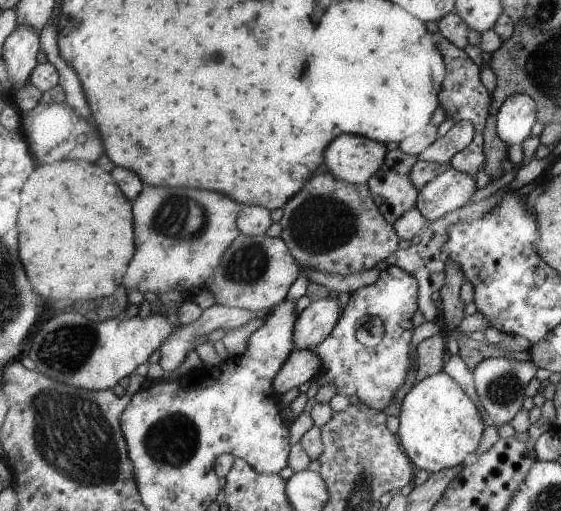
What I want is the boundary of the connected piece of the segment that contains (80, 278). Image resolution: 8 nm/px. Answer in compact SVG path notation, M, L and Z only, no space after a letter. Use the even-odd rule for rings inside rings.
M61 161L53 165L41 165L31 175L31 181L23 187L23 209L19 215L19 237L21 237L21 261L27 269L31 283L35 285L35 291L47 299L71 299L73 302L92 301L106 299L117 292L123 286L127 269L135 256L135 223L134 203L119 189L119 183L113 179L109 171L105 171L101 165L95 165L89 161Z

